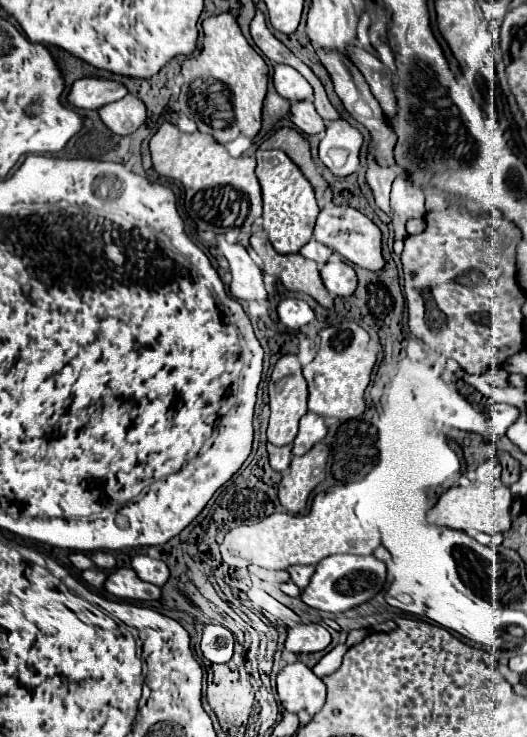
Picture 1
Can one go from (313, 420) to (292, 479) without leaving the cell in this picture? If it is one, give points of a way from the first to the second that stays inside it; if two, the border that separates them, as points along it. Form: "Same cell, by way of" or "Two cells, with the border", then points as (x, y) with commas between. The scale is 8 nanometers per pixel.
Two cells, with the border (292, 455), (303, 456), (303, 454), (308, 454), (309, 450), (313, 449), (313, 446), (316, 446), (319, 442), (321, 442)

